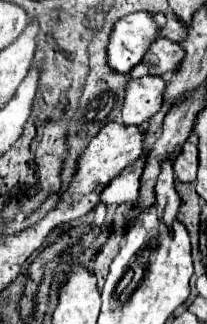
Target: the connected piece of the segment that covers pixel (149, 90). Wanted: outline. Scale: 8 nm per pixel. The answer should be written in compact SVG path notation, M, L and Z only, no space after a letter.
M142 76L128 82L124 96L124 106L120 112L120 122L128 126L140 126L152 118L162 106L164 78L160 76Z

